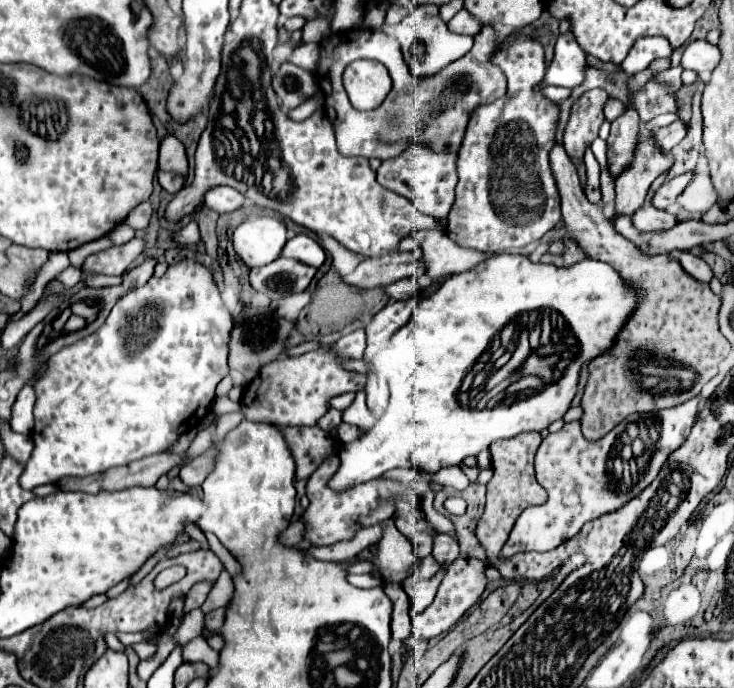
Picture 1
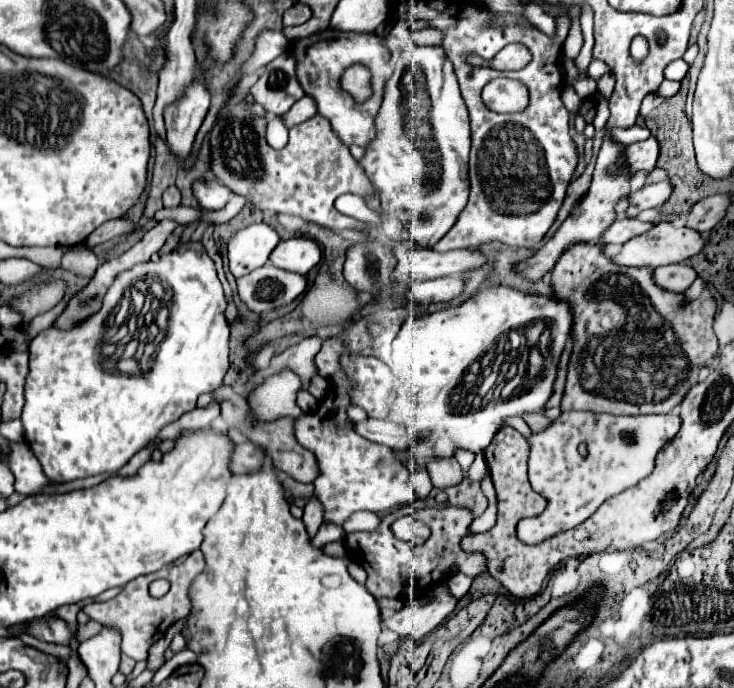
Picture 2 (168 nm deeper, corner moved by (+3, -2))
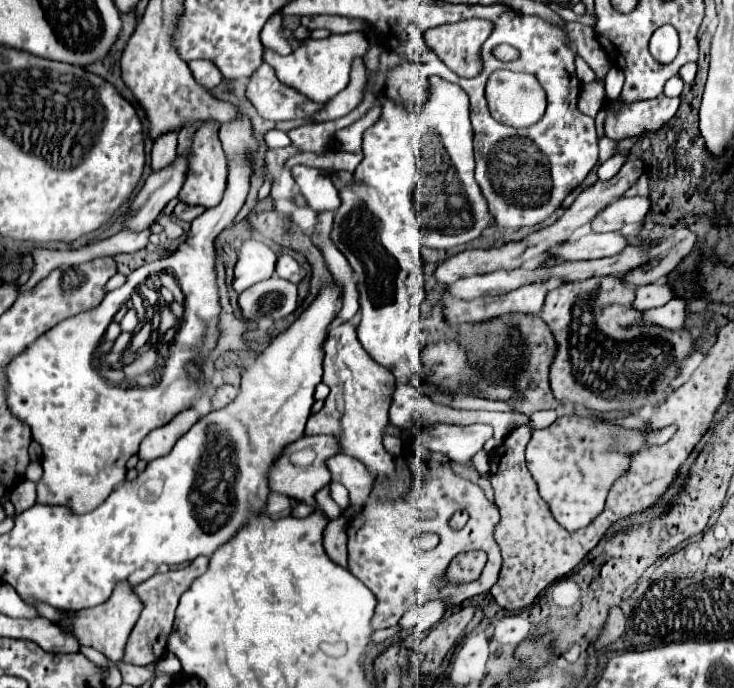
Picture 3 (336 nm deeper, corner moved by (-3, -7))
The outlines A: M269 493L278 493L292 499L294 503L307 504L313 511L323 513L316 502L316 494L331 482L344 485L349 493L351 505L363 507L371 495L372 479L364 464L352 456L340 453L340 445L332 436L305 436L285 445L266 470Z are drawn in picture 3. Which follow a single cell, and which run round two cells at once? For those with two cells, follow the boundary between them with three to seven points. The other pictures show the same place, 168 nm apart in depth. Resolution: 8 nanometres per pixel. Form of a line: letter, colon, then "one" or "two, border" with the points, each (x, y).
A: two, border (339, 453), (331, 455), (324, 462), (331, 480)

